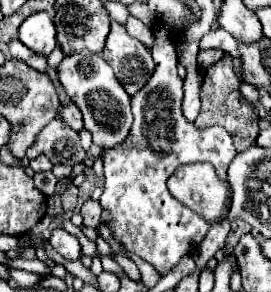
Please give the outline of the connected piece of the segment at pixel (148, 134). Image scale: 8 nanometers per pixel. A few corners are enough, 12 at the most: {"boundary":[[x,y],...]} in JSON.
{"boundary":[[172,23],[128,139],[102,151],[100,205],[128,251],[166,275],[210,225],[176,201],[170,169],[236,155],[222,127],[182,115]]}

